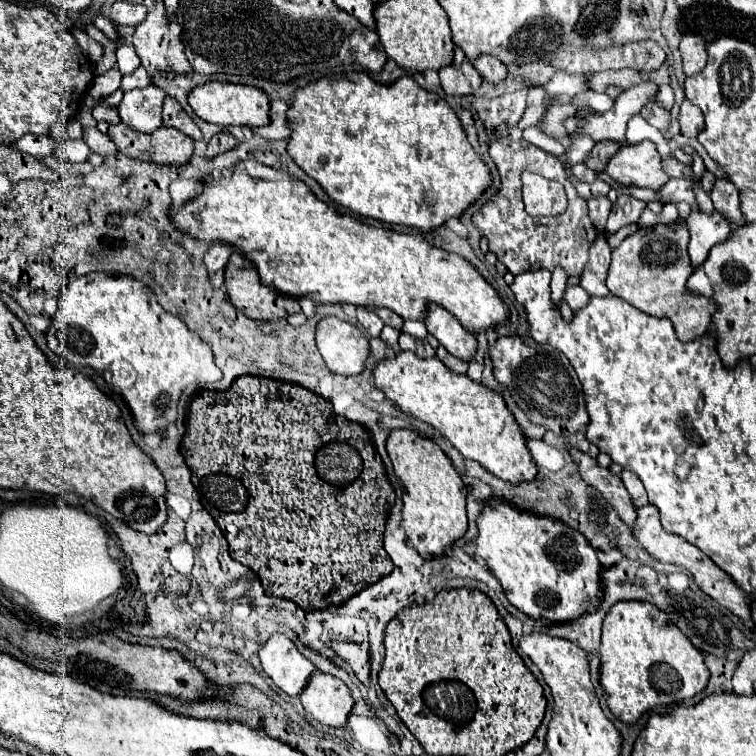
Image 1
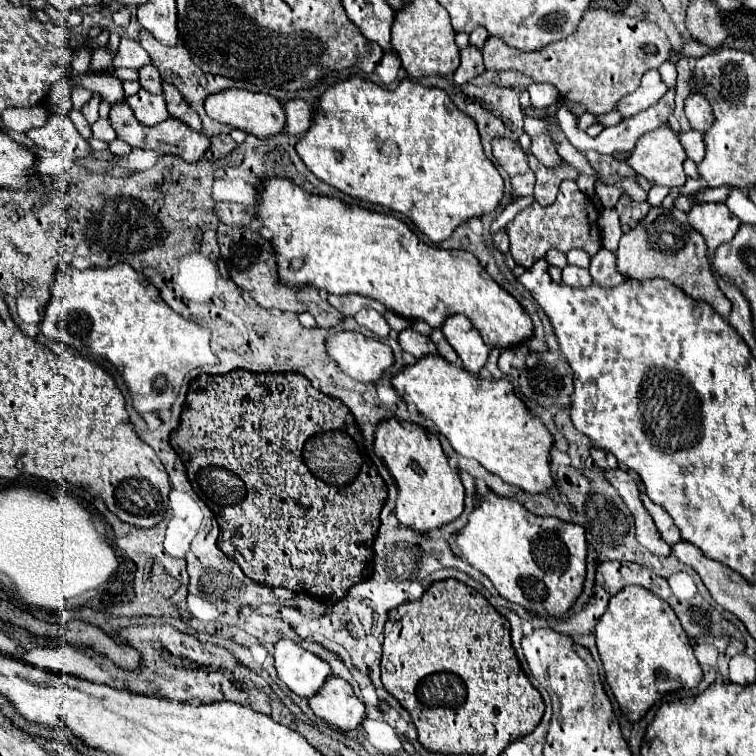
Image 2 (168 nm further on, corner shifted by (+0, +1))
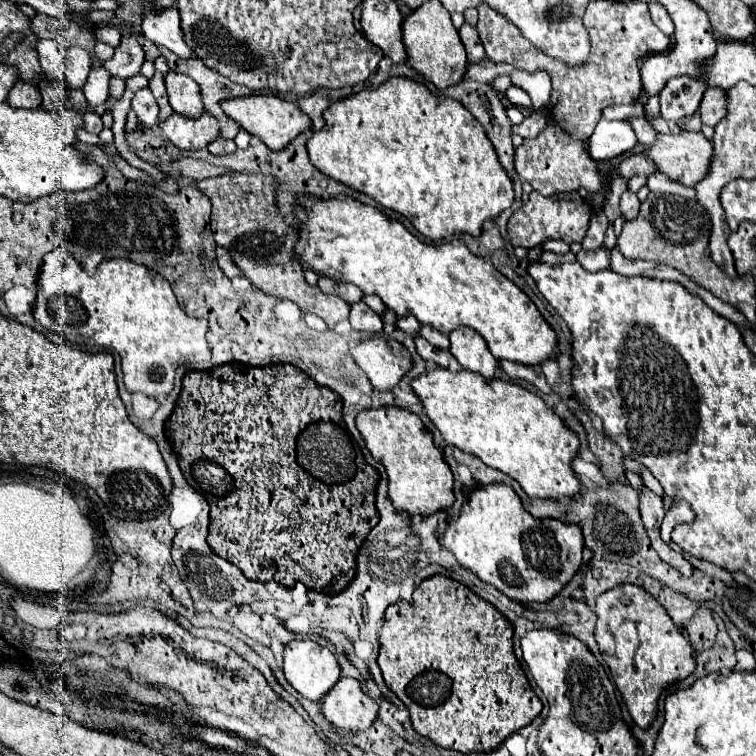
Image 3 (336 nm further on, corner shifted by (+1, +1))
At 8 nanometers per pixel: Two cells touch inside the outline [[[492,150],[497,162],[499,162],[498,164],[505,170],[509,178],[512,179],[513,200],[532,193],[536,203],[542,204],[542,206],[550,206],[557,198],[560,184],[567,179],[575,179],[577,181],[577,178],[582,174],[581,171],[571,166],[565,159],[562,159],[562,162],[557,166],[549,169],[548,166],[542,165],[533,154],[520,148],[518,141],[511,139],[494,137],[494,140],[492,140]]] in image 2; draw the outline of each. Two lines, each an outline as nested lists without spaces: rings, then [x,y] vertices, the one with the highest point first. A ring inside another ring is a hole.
[[[494,137],[492,153],[498,164],[512,179],[513,200],[532,193],[536,176],[528,166],[528,151],[520,148],[518,141]]]
[[[528,153],[528,166],[532,168],[536,176],[532,195],[535,197],[536,203],[542,206],[550,206],[557,198],[557,191],[560,184],[567,179],[575,179],[581,176],[581,171],[574,168],[569,162],[562,159],[562,162],[555,167],[548,168],[539,162],[533,154]]]

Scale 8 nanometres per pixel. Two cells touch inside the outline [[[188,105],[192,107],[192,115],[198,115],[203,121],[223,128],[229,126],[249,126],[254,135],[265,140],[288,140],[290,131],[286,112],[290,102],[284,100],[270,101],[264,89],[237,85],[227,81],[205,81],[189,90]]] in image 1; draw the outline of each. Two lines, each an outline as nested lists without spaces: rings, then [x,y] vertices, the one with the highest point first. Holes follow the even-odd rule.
[[[205,81],[189,90],[188,105],[192,107],[192,115],[198,115],[203,121],[223,128],[229,126],[261,127],[270,123],[270,96],[264,89],[237,85],[227,81]]]
[[[284,100],[271,101],[269,111],[270,123],[261,127],[251,127],[251,131],[254,135],[269,141],[288,140],[290,131],[288,129],[286,112],[289,106],[290,102]]]

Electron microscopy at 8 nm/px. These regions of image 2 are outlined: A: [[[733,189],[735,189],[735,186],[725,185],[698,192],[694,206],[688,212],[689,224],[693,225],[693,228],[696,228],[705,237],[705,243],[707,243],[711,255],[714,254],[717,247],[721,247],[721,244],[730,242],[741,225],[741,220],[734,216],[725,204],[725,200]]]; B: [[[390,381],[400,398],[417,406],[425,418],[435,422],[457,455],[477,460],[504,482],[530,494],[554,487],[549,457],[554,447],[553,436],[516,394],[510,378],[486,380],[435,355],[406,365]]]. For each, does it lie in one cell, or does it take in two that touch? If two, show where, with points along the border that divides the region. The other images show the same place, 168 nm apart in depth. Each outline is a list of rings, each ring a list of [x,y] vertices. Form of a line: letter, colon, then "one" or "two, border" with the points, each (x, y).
A: two, border (724, 201), (709, 201), (695, 202)
B: one

